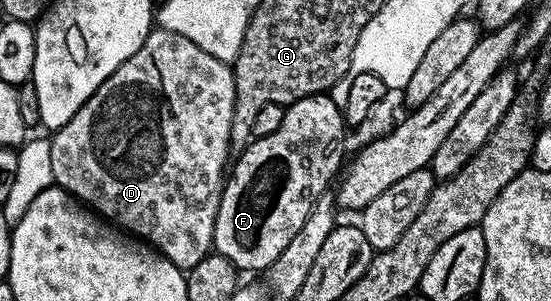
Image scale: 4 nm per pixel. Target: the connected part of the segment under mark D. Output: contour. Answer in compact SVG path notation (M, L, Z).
M162 27L152 28L151 34L145 39L143 46L129 60L121 63L121 67L117 67L117 71L113 71L113 75L109 75L109 79L105 79L105 83L101 83L101 87L97 87L93 96L75 112L73 119L69 119L69 123L65 123L65 127L54 130L53 136L50 138L51 166L53 167L51 180L66 193L72 193L78 201L82 201L98 216L158 249L177 268L186 271L197 267L197 263L201 263L201 259L205 259L212 252L215 243L219 198L223 192L225 174L229 169L229 158L233 153L231 128L233 127L234 106L235 70L228 62L209 55L209 51L197 47L197 43L193 43L193 39L185 39L185 35L177 35Z

